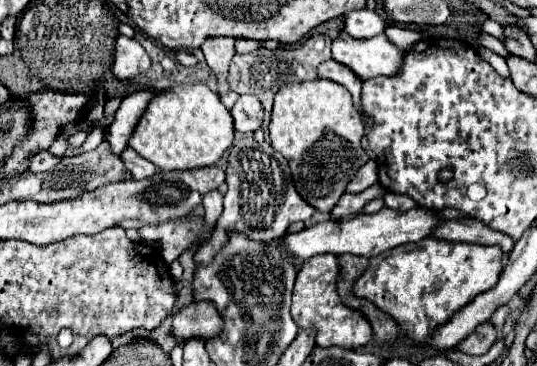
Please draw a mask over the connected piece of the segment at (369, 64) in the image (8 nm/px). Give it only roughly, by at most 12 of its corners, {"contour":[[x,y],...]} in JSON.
{"contour":[[345,32],[333,58],[359,80],[395,76],[405,52],[385,34],[355,40]]}

